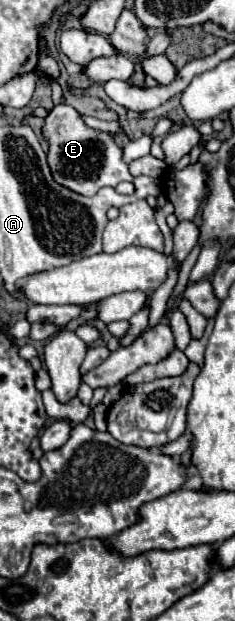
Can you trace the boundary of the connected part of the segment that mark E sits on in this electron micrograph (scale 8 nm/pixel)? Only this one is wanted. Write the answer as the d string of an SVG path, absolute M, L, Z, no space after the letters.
M55 83L51 85L53 89L53 101L55 107L45 119L43 125L43 135L47 137L49 143L49 153L47 161L53 171L53 177L57 183L69 187L75 193L81 195L95 195L101 187L115 187L121 181L133 181L133 175L127 169L127 163L121 159L117 143L109 139L109 133L95 131L83 123L79 113L71 105L61 105L61 87Z

